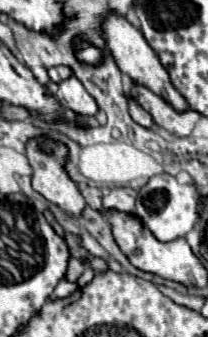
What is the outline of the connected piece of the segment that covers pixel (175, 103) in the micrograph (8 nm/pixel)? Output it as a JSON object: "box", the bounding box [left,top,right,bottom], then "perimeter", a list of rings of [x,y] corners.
{"box":[105,16,189,112],"perimeter":[[[111,16],[111,18],[105,20],[105,32],[107,32],[107,50],[111,52],[111,56],[115,58],[115,62],[119,64],[119,68],[121,68],[123,74],[127,74],[133,82],[143,84],[145,88],[149,88],[151,92],[155,92],[157,96],[161,96],[177,112],[187,112],[189,110],[187,100],[171,84],[171,78],[169,78],[167,70],[161,66],[157,54],[153,52],[153,48],[147,44],[147,40],[143,38],[143,34],[131,22],[127,22],[125,18],[119,18],[119,16]]]}

